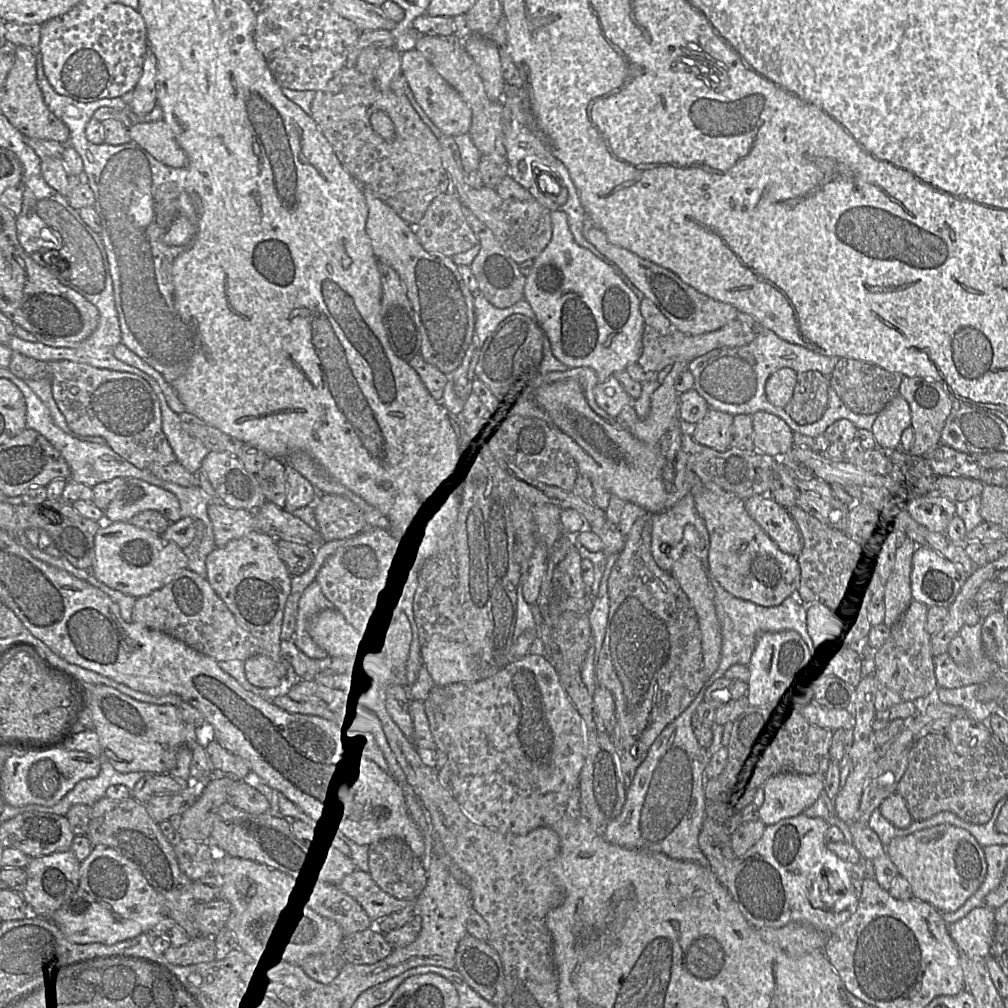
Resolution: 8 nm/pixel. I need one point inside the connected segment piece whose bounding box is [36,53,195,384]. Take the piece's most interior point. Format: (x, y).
(127, 181)

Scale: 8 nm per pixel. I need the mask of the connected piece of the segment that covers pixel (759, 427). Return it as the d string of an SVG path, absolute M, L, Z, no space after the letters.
M757 411L752 416L754 446L763 454L772 457L784 457L795 446L794 431L778 416Z

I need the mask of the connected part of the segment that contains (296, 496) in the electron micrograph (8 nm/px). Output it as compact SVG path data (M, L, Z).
M286 466L286 502L284 509L290 513L294 510L313 506L318 498L319 492L291 466Z

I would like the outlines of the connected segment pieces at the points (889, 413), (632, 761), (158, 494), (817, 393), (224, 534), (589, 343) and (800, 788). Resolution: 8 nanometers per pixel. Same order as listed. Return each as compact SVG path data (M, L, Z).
M897 395L878 413L871 431L877 447L891 451L900 447L901 434L909 426L911 426L909 405L905 398Z
M647 512L634 522L611 570L608 622L596 662L597 686L609 690L614 698L615 720L608 733L620 756L628 785L656 738L690 705L706 681L696 611L679 583L656 564L651 553L653 518L654 514Z
M135 478L126 479L124 488L104 513L108 523L129 522L134 515L144 510L156 510L170 523L182 518L180 503L172 492Z
M818 371L797 373L793 396L784 410L800 425L818 421L827 408L829 387L829 376Z
M211 501L207 506L216 547L225 546L257 530L257 515L254 511L234 509L220 501Z
M552 211L550 218L552 235L547 246L534 259L534 266L526 276L524 299L534 311L543 336L548 338L553 356L567 368L591 368L597 375L598 383L602 383L615 372L637 364L641 356L644 320L640 312L640 300L615 273L612 263L602 261L575 242L565 212Z
M774 775L764 786L764 801L758 809L766 826L793 818L812 806L824 793L824 780L814 775Z

